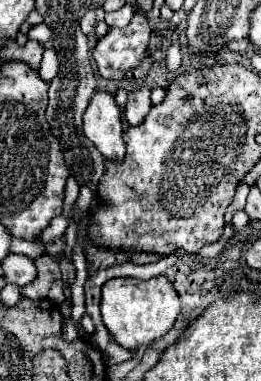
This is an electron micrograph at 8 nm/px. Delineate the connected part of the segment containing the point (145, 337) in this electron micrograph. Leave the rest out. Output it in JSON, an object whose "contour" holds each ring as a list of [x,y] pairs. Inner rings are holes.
{"contour":[[[163,275],[141,281],[131,277],[109,279],[103,285],[101,295],[101,315],[113,341],[127,351],[137,351],[143,345],[151,345],[155,339],[163,337],[175,323],[181,311],[179,295]]]}

